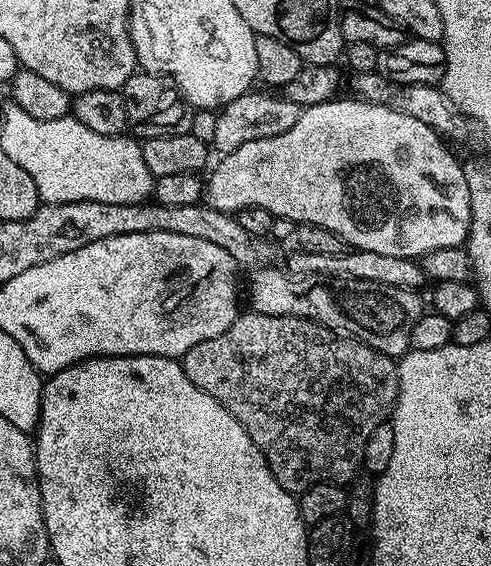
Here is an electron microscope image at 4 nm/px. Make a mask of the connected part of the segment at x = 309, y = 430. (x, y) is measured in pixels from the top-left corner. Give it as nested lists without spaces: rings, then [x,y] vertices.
[[[252,310],[240,313],[233,321],[233,325],[229,325],[229,329],[225,329],[225,333],[221,333],[221,337],[213,337],[209,341],[201,341],[201,345],[193,345],[193,349],[189,349],[183,354],[181,362],[183,372],[189,377],[189,381],[193,381],[193,385],[197,385],[197,389],[209,393],[209,397],[216,399],[240,423],[245,429],[245,433],[249,433],[253,445],[257,445],[257,449],[261,449],[261,453],[265,457],[269,469],[277,477],[281,489],[291,492],[296,497],[318,483],[350,484],[360,474],[363,467],[365,441],[369,441],[369,433],[373,433],[373,429],[377,429],[377,425],[390,420],[395,410],[395,403],[399,400],[399,368],[392,356],[373,349],[367,343],[360,343],[357,339],[341,335],[338,331],[331,331],[328,327],[322,327],[314,319],[302,319],[296,315],[266,315]]]

